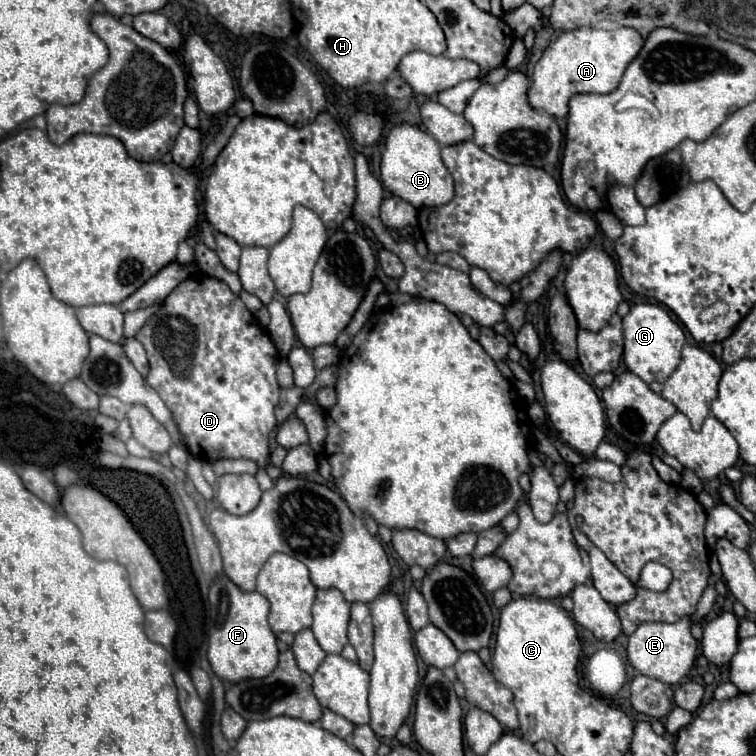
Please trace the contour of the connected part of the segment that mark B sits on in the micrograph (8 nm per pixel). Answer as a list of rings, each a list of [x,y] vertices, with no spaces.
[[[402,122],[402,124],[394,124],[384,140],[384,152],[381,153],[380,160],[380,181],[383,187],[389,190],[394,196],[410,202],[414,208],[422,208],[422,206],[442,206],[448,204],[454,198],[454,182],[452,176],[448,174],[442,158],[440,158],[440,146],[438,142],[424,130]]]

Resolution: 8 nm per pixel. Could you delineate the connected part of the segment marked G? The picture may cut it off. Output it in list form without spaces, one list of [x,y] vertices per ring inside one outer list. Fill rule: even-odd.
[[[647,301],[632,305],[622,324],[624,324],[624,362],[628,370],[640,376],[646,384],[654,380],[664,384],[668,376],[678,368],[680,350],[686,342],[680,324],[668,314],[664,306]]]

